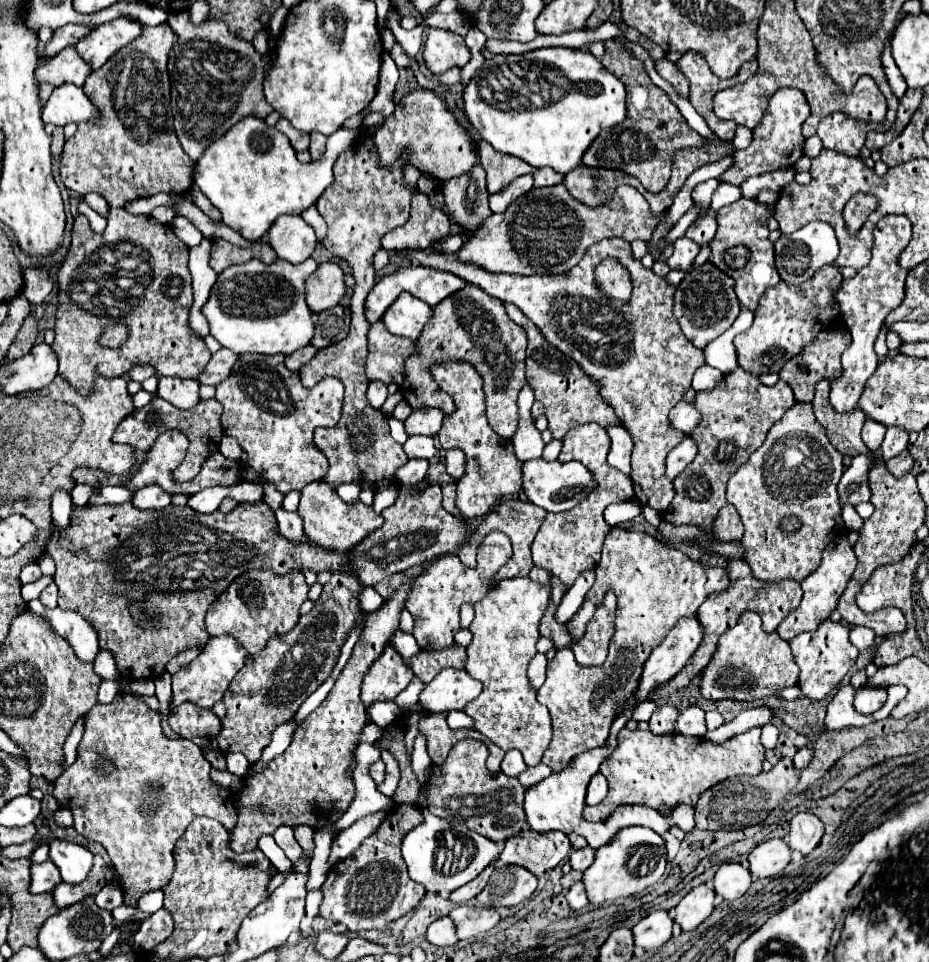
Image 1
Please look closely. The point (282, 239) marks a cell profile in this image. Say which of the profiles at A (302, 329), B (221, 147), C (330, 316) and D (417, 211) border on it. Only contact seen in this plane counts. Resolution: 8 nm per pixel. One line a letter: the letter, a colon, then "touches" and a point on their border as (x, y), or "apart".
A: touches (291, 263)
B: touches (277, 219)
C: apart
D: apart

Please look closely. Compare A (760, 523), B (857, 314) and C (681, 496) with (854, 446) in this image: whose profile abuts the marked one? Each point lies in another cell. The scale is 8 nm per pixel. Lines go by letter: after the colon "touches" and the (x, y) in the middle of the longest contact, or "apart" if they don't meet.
A: touches (825, 430)
B: touches (833, 407)
C: apart

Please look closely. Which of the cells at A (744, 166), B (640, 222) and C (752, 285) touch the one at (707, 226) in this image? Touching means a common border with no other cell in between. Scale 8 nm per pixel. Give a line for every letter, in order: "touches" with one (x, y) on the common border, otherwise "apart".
A: apart
B: apart
C: touches (716, 228)

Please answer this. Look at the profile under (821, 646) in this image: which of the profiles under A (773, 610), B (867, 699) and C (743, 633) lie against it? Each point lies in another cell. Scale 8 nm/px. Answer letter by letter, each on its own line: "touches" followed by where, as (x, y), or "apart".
A: apart
B: apart
C: touches (795, 661)

